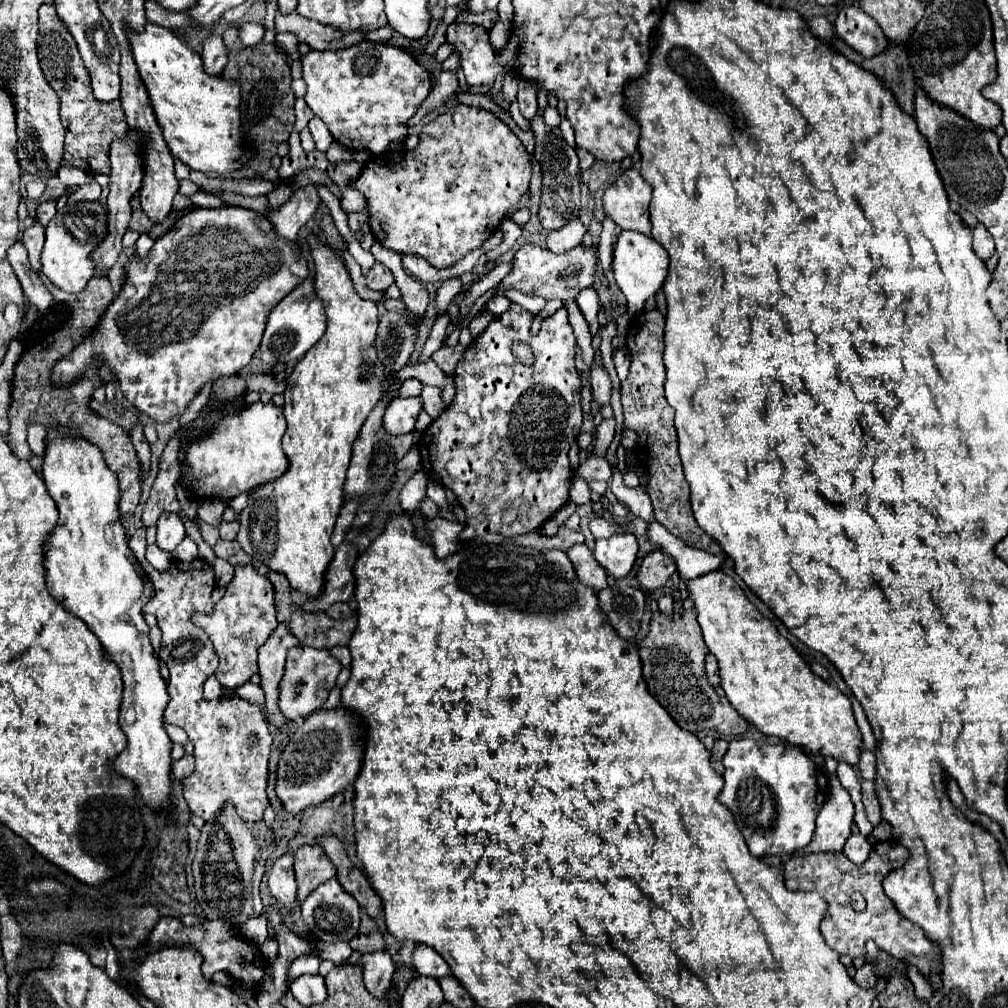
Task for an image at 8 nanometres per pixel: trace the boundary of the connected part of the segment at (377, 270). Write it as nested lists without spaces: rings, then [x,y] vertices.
[[[374,263],[374,267],[370,269],[370,273],[366,277],[366,283],[374,291],[386,291],[394,283],[394,275],[382,263]]]

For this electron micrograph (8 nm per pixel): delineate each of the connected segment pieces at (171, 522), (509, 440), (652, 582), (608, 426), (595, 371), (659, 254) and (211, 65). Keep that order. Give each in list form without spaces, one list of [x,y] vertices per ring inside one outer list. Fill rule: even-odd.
[[[162,513],[162,517],[158,519],[158,535],[156,535],[156,545],[162,549],[162,551],[174,551],[182,539],[186,537],[186,531],[184,531],[184,523],[180,521],[180,517],[176,513]]]
[[[514,303],[512,309],[498,315],[488,329],[468,345],[454,371],[454,401],[436,421],[432,421],[418,441],[426,477],[442,487],[450,487],[460,505],[466,509],[468,521],[460,535],[462,539],[472,539],[486,533],[514,537],[538,531],[568,501],[568,489],[572,485],[568,449],[576,441],[582,425],[580,377],[574,365],[576,337],[564,307],[546,317],[536,335],[530,331],[532,317],[532,313]],[[514,341],[524,341],[532,347],[532,367],[522,365],[512,355],[510,347]]]
[[[656,549],[644,557],[644,561],[636,573],[636,579],[644,591],[654,593],[656,589],[662,589],[674,573],[676,573],[676,565],[674,565],[672,557],[668,557]]]
[[[604,419],[596,427],[596,439],[594,439],[594,447],[592,447],[594,457],[606,457],[606,451],[614,439],[614,433],[616,433],[616,421],[614,419]]]
[[[600,359],[594,361],[592,369],[590,369],[590,383],[592,383],[592,397],[598,405],[608,405],[610,403],[610,391],[612,391],[612,383],[610,377],[602,365]]]
[[[622,231],[616,237],[612,257],[614,257],[612,271],[614,271],[616,285],[620,287],[620,291],[624,293],[624,297],[628,301],[628,313],[636,315],[644,309],[646,299],[654,297],[656,291],[662,287],[666,273],[668,273],[668,253],[664,251],[664,247],[660,243],[656,243],[652,237],[648,237],[644,233]]]
[[[212,35],[204,41],[204,51],[202,51],[202,61],[204,61],[204,71],[208,75],[220,75],[228,57],[226,57],[226,47],[220,37]]]

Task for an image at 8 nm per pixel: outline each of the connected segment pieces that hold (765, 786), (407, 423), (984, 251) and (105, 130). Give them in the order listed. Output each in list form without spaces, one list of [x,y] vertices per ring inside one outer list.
[[[754,739],[730,741],[724,757],[724,789],[718,801],[730,809],[756,857],[794,853],[810,845],[818,809],[828,791],[828,775],[794,745],[756,745]]]
[[[420,397],[392,399],[392,403],[386,407],[386,413],[384,413],[384,429],[390,435],[410,433],[414,429],[414,423],[416,423],[420,409],[422,409]]]
[[[982,223],[974,227],[974,253],[984,261],[994,253],[994,241]]]
[[[42,5],[40,7],[40,33],[38,33],[38,59],[40,67],[44,71],[44,77],[48,79],[50,87],[60,97],[60,119],[66,129],[66,141],[64,141],[64,157],[62,165],[78,167],[86,173],[98,175],[98,173],[110,173],[110,161],[108,151],[110,143],[118,137],[124,137],[128,131],[126,117],[122,111],[120,101],[114,103],[100,103],[90,85],[90,75],[86,73],[86,67],[82,65],[78,47],[72,39],[72,35],[66,31],[62,21],[56,15],[54,5]]]

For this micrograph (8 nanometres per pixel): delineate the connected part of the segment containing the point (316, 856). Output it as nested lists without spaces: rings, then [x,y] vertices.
[[[302,845],[294,853],[294,871],[298,883],[298,901],[302,903],[320,883],[336,875],[334,865],[322,853],[320,845]]]

